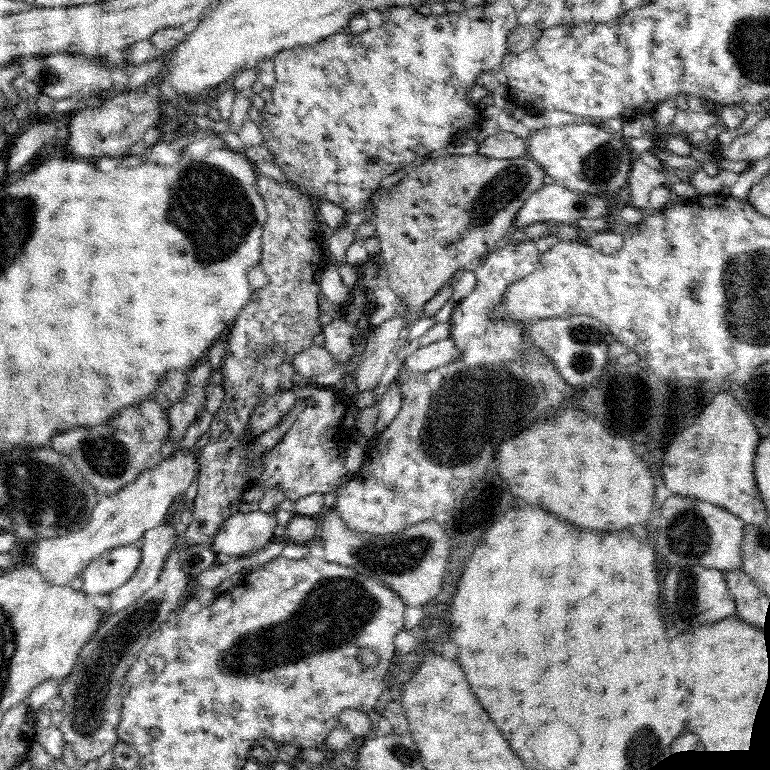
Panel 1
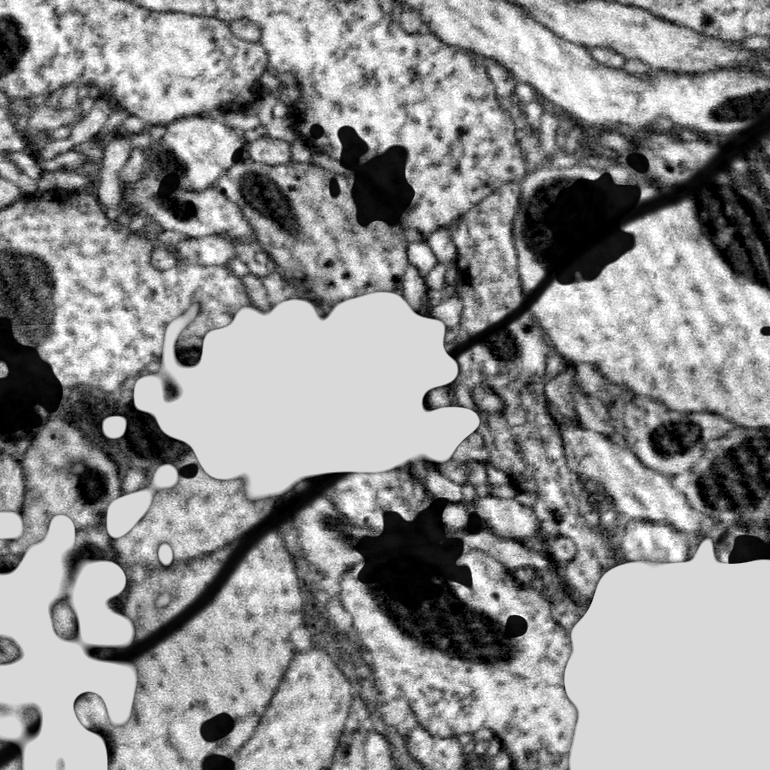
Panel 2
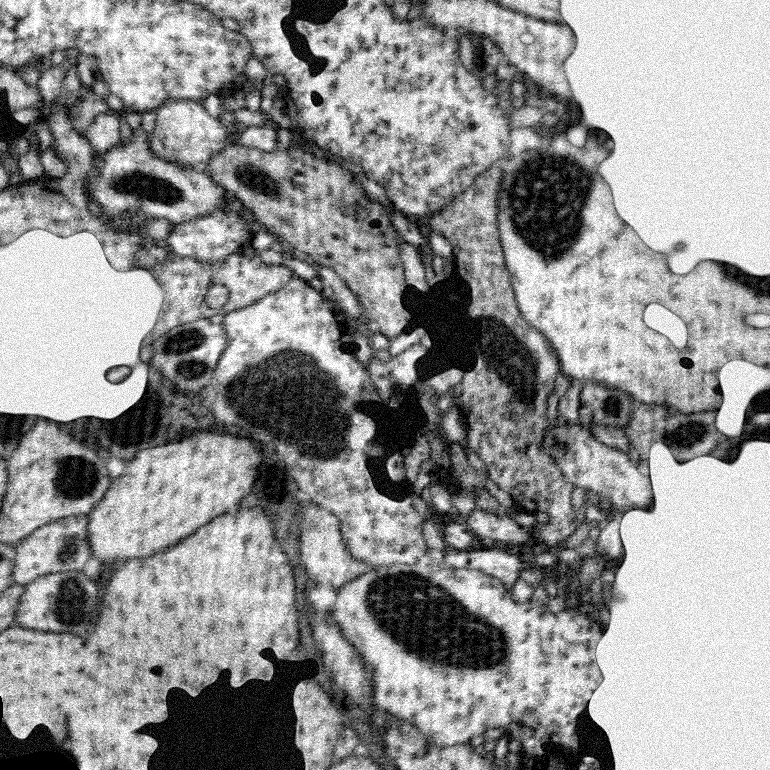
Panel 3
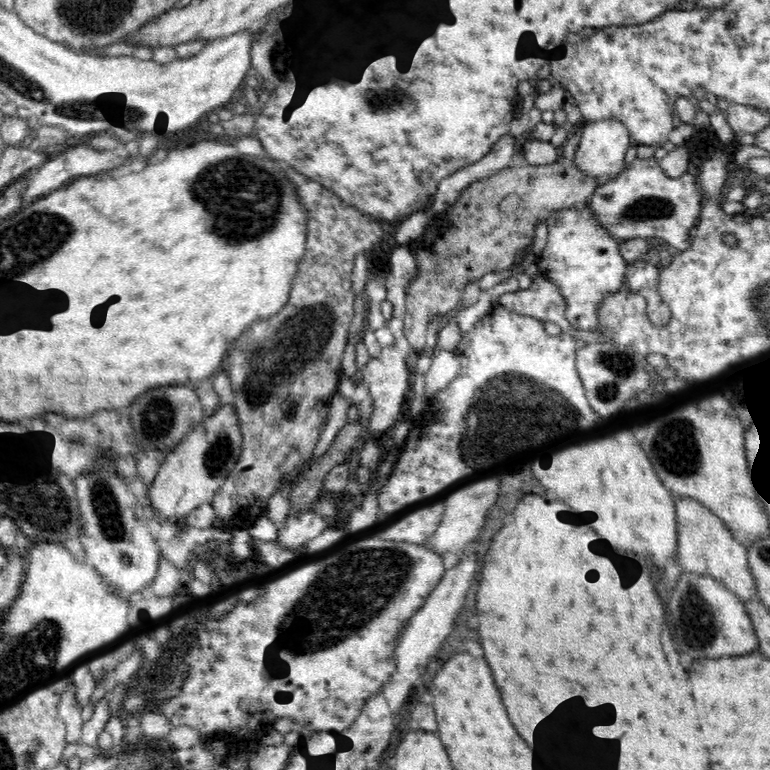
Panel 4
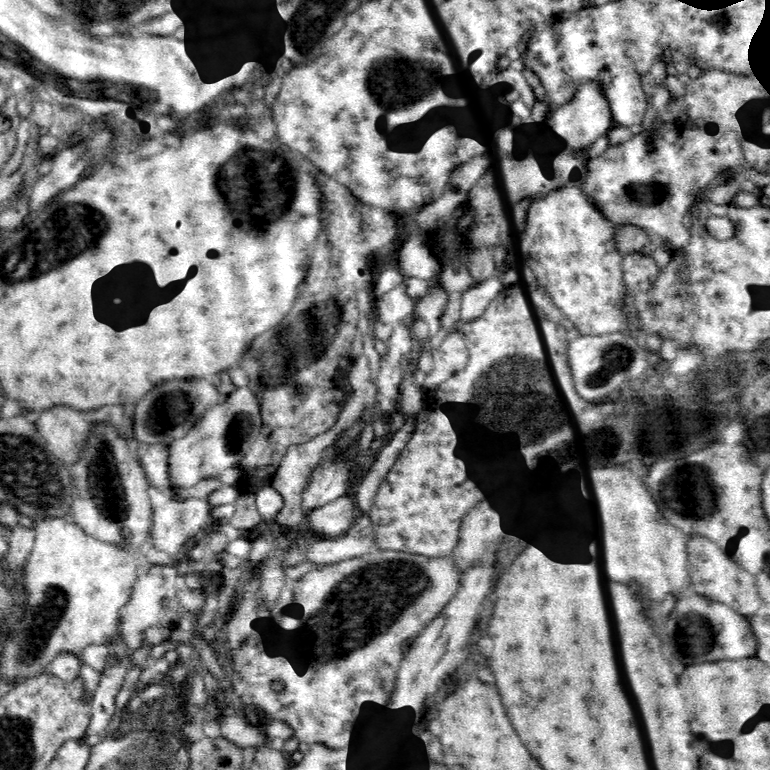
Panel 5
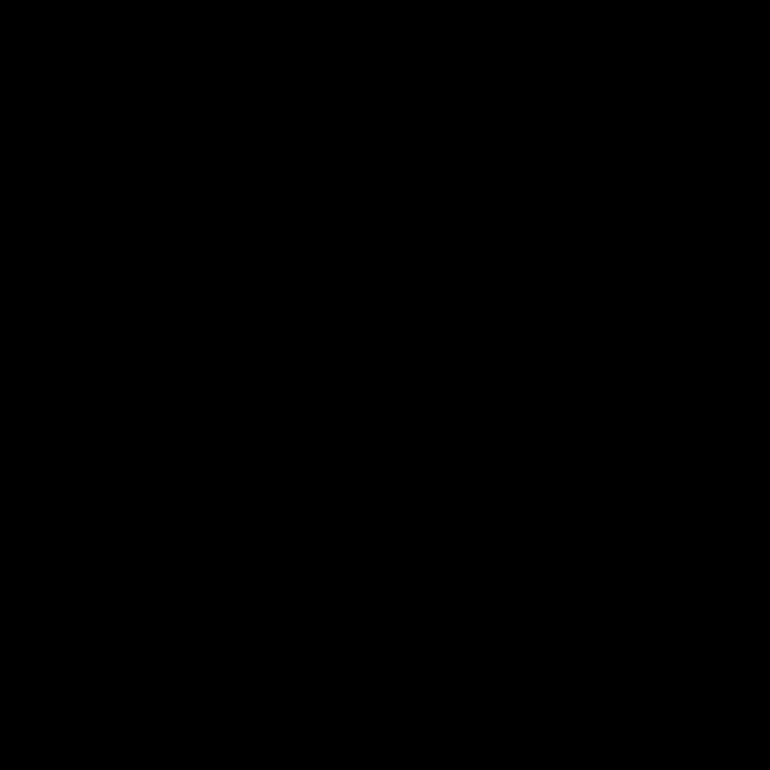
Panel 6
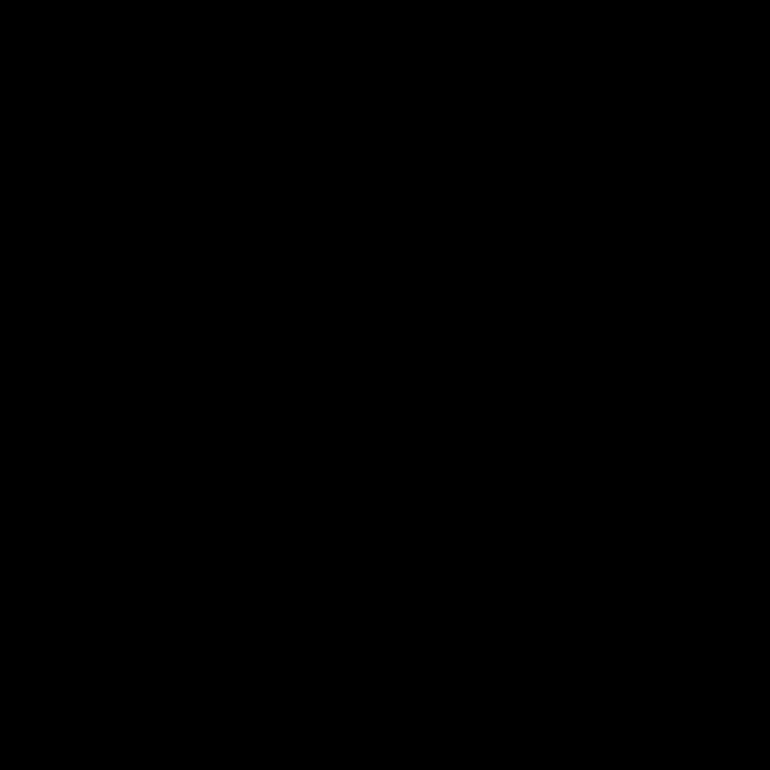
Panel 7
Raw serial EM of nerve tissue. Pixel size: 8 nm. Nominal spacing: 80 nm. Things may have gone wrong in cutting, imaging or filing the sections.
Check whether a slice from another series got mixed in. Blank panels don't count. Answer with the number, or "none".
none

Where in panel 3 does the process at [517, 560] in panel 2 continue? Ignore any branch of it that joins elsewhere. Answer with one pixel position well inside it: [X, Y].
[507, 568]

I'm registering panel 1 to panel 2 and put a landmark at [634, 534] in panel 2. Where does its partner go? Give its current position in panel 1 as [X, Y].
[140, 550]

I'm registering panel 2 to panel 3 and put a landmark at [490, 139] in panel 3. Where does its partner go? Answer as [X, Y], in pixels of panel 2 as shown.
[501, 154]

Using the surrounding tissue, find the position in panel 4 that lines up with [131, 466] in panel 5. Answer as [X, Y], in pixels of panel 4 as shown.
[130, 482]

